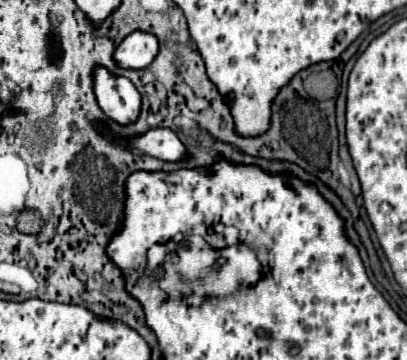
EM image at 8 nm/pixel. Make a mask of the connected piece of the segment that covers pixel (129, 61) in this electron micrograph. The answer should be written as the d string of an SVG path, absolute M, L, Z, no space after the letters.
M133 31L123 39L123 43L115 49L117 65L125 69L145 69L159 51L157 37L147 31Z

